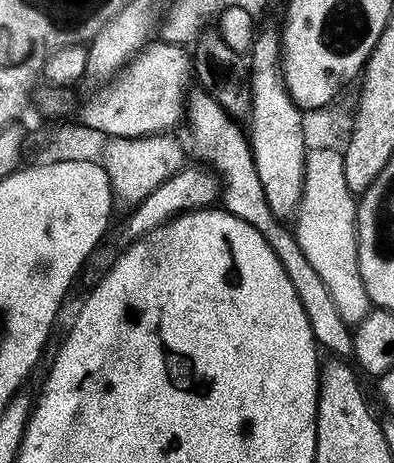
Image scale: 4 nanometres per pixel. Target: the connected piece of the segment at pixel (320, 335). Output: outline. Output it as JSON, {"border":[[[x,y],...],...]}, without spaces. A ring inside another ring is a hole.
{"border":[[[205,89],[191,93],[186,99],[184,118],[190,121],[190,142],[194,145],[194,154],[199,163],[205,164],[220,179],[220,202],[229,212],[244,219],[276,252],[284,272],[288,272],[288,280],[296,288],[296,296],[300,296],[300,304],[304,304],[304,312],[308,316],[308,324],[312,324],[314,341],[323,351],[331,350],[333,357],[338,360],[346,360],[354,353],[354,336],[351,327],[336,312],[336,303],[332,301],[332,295],[328,293],[328,287],[316,268],[308,264],[308,256],[300,248],[300,244],[294,238],[293,231],[284,225],[280,219],[268,208],[268,200],[264,196],[264,184],[260,184],[260,176],[256,172],[254,153],[250,150],[250,139],[247,131],[242,130],[237,121],[231,118],[225,108],[217,102],[213,95]]]}

